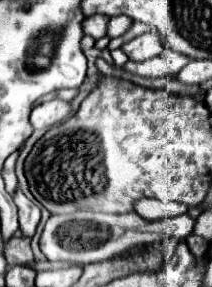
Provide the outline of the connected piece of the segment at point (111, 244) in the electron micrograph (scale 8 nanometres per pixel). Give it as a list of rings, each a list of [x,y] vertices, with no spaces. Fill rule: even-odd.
[[[77,210],[73,214],[51,216],[47,220],[43,234],[41,234],[41,252],[47,256],[47,260],[63,260],[63,262],[73,262],[73,264],[101,262],[105,258],[119,256],[133,246],[157,242],[159,238],[173,236],[173,238],[183,240],[187,234],[193,232],[193,226],[195,226],[195,218],[191,218],[189,214],[181,214],[171,220],[149,222],[145,218],[139,218],[135,212],[117,216],[117,214],[95,214],[89,210]],[[89,234],[91,238],[87,238]]]

